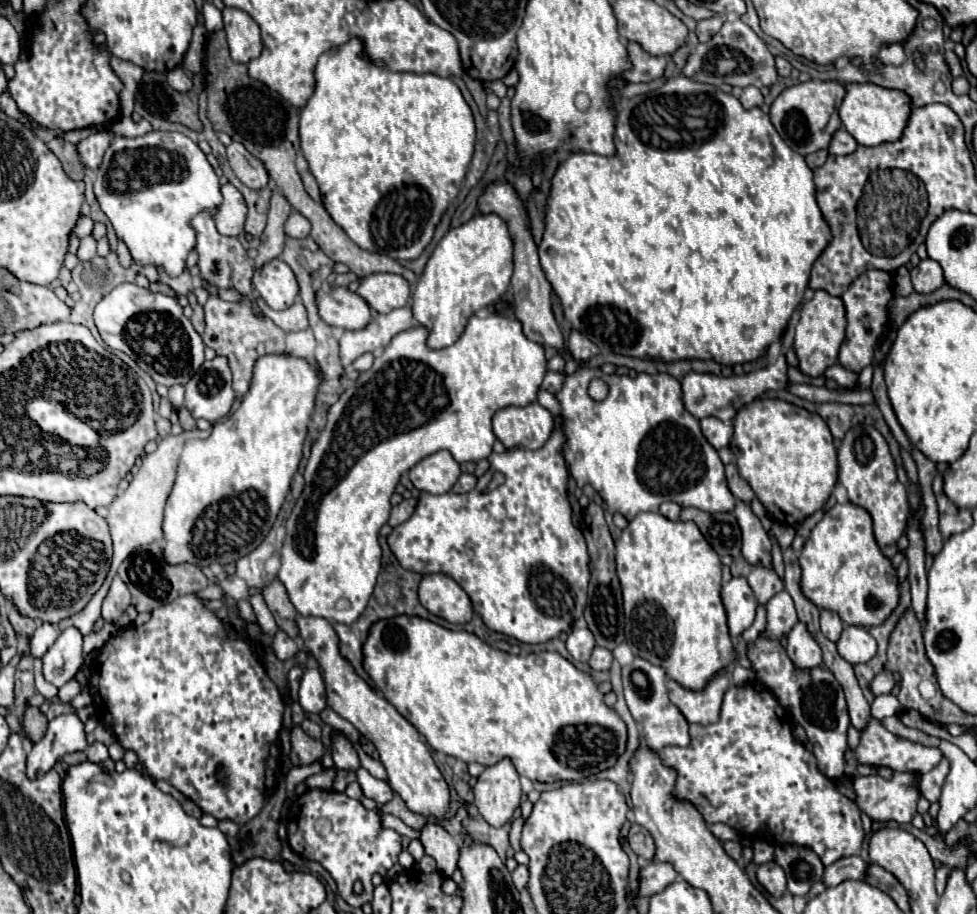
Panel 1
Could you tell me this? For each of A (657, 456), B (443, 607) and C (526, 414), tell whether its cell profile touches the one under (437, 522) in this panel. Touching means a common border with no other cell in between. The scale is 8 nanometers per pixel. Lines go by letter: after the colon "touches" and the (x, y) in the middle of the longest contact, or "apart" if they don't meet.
A: touches (561, 453)
B: touches (457, 584)
C: touches (536, 448)

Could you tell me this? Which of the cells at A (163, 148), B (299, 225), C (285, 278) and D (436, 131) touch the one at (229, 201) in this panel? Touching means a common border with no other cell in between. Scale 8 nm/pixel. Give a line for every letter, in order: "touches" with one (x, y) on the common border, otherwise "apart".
A: touches (220, 202)
B: apart
C: apart
D: apart

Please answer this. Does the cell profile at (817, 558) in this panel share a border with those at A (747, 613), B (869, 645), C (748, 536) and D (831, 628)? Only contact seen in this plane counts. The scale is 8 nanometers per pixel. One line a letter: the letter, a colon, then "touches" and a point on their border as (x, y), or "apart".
A: apart
B: touches (855, 624)
C: apart
D: touches (835, 612)

